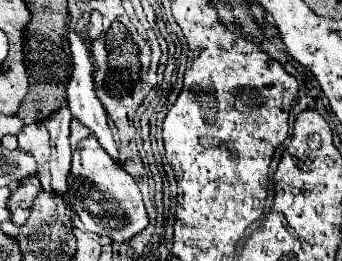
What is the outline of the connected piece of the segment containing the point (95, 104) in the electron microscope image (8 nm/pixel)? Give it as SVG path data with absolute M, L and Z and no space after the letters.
M68 26L68 40L70 40L70 50L72 50L72 56L74 56L74 74L70 78L70 84L66 88L66 94L68 94L68 106L70 106L70 112L72 112L72 118L76 118L82 126L86 126L100 142L100 146L106 150L106 154L120 162L120 156L118 156L118 148L114 144L114 138L112 138L112 132L108 128L108 116L94 92L94 82L92 82L92 64L90 64L90 56L88 56L88 50L84 46L84 42L78 38L78 34Z

